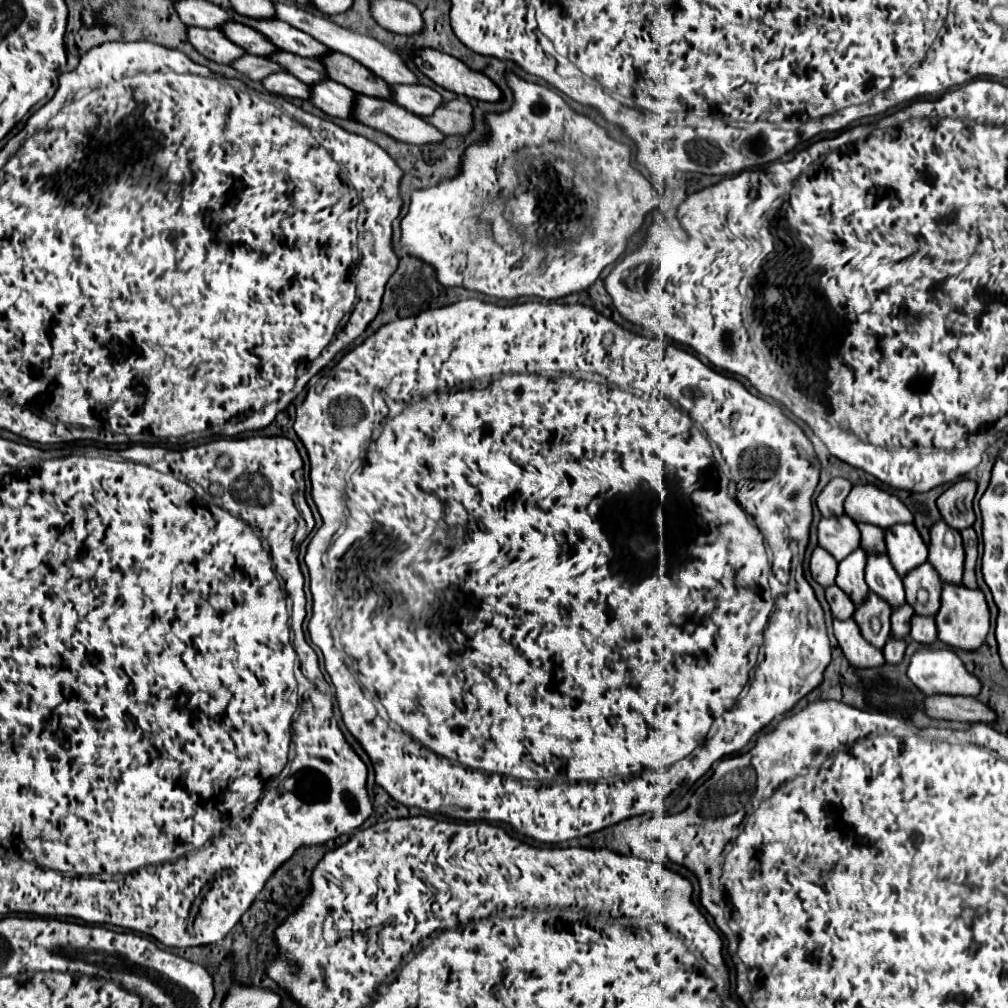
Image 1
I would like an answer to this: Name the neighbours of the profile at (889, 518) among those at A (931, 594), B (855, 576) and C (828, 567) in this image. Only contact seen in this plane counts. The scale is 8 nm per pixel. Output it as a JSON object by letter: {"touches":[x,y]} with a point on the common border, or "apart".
{"A":"apart","B":"apart","C":"apart"}

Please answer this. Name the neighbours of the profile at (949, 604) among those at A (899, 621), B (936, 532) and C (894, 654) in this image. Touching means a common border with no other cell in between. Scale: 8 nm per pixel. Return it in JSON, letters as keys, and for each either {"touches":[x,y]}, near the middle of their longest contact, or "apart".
{"A":"apart","B":{"touches":[953,582]},"C":"apart"}

